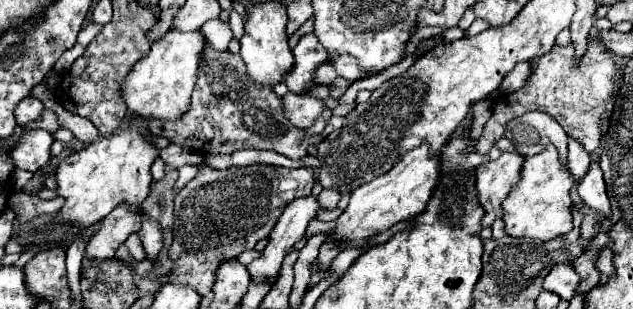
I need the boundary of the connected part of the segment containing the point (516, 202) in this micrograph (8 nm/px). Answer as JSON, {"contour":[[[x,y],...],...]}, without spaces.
{"contour":[[[553,146],[545,148],[537,156],[529,156],[523,162],[521,182],[517,184],[517,190],[513,190],[513,194],[509,194],[509,198],[503,202],[505,234],[515,236],[515,238],[543,240],[543,242],[567,234],[573,228],[571,210],[569,210],[571,206],[569,190],[571,188],[573,188],[571,174],[561,164],[559,154]]]}

